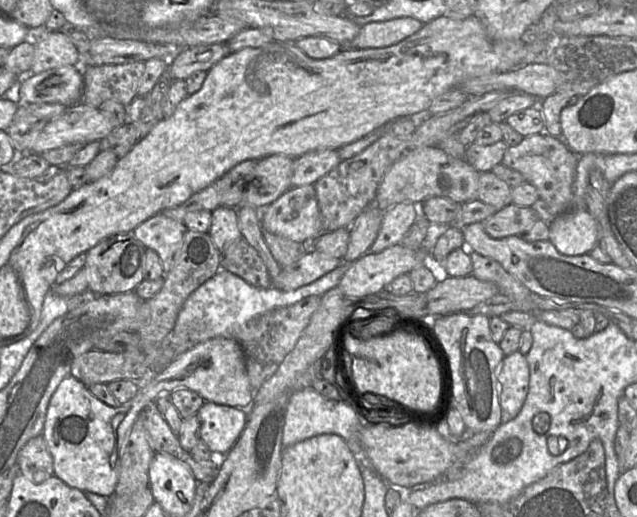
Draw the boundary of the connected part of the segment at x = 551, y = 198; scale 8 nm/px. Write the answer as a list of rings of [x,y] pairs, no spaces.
[[[545,132],[525,136],[514,146],[509,146],[502,158],[501,164],[518,171],[527,183],[533,185],[549,207],[553,216],[559,216],[574,208],[573,184],[579,155],[574,153],[561,137],[555,137]]]

